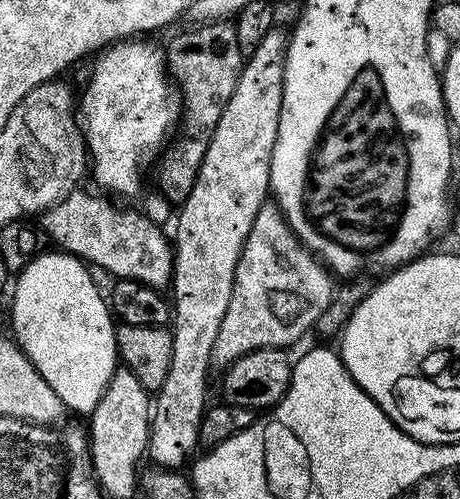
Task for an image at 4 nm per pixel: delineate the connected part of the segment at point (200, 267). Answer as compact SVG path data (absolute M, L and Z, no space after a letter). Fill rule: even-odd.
M273 26L270 34L262 38L258 50L250 54L244 61L244 68L238 78L238 86L234 86L234 94L230 94L230 102L226 102L226 110L222 110L222 118L218 118L218 126L214 126L214 134L206 146L206 154L200 163L200 169L194 182L194 190L184 200L179 209L180 217L176 220L176 240L174 236L174 265L172 267L172 279L170 281L170 296L174 301L174 311L170 321L170 331L174 342L174 354L170 358L170 370L166 370L166 382L154 394L152 406L152 427L148 429L148 450L147 459L155 467L165 470L180 470L193 459L192 451L201 447L200 423L204 417L204 410L209 403L208 397L208 368L213 367L212 355L214 354L214 342L218 338L218 329L222 327L222 317L226 315L226 306L230 306L230 294L234 290L236 281L236 271L238 270L238 258L242 254L242 246L246 242L246 234L250 234L250 226L254 226L254 218L258 218L258 210L265 204L270 196L270 158L274 150L274 142L278 138L278 118L282 110L282 94L284 93L284 59L288 49L289 33L280 29L280 26Z

